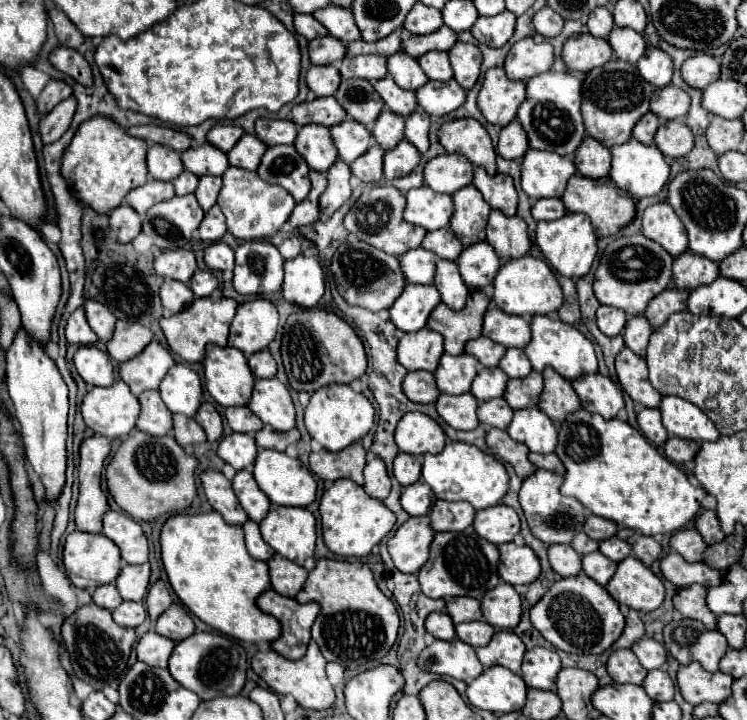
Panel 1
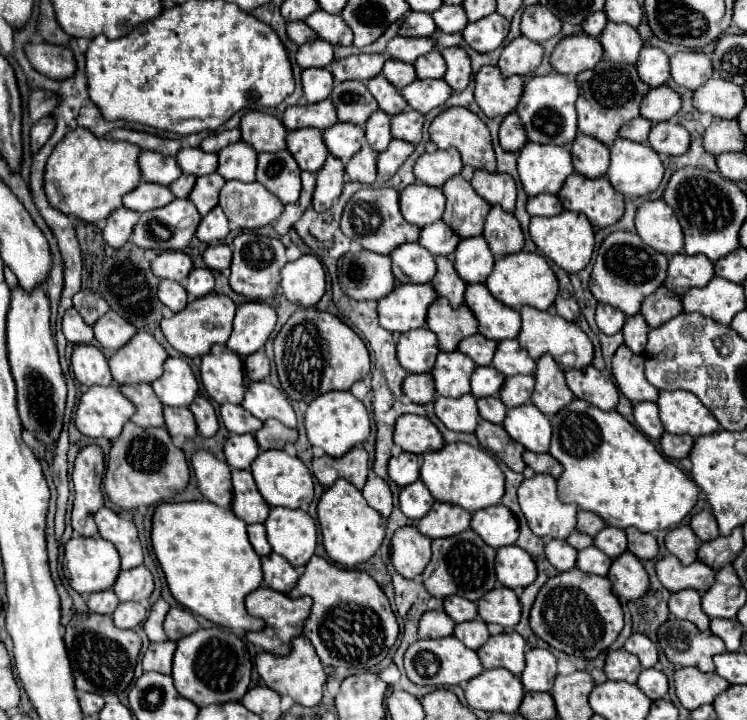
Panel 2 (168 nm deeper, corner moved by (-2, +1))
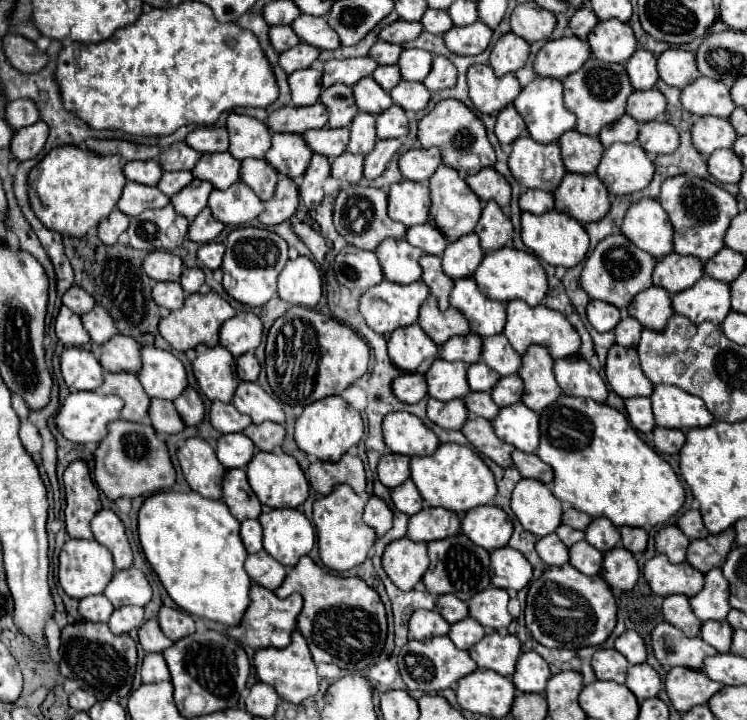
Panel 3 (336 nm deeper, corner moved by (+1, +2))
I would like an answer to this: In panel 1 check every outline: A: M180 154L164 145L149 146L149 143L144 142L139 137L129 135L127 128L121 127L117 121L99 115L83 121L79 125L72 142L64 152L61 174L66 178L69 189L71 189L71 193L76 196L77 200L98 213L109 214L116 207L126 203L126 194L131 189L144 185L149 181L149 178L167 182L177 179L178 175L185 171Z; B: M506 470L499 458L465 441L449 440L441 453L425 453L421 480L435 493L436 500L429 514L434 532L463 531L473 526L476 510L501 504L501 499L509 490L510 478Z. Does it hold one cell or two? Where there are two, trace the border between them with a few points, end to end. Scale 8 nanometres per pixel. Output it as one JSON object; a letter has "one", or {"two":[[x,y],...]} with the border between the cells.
{"A":{"two":[[149,146],[146,149],[146,167],[149,177]]},"B":{"two":[[436,499],[464,500],[475,510]]}}

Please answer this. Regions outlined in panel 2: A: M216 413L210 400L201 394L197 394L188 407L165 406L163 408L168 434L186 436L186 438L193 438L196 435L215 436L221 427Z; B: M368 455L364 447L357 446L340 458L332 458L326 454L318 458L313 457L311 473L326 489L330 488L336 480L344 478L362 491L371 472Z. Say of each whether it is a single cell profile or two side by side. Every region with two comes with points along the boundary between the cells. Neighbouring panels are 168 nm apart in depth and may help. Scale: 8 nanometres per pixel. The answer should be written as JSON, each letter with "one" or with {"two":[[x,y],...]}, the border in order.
{"A":{"two":[[186,407],[193,416],[198,434]]},"B":"one"}

